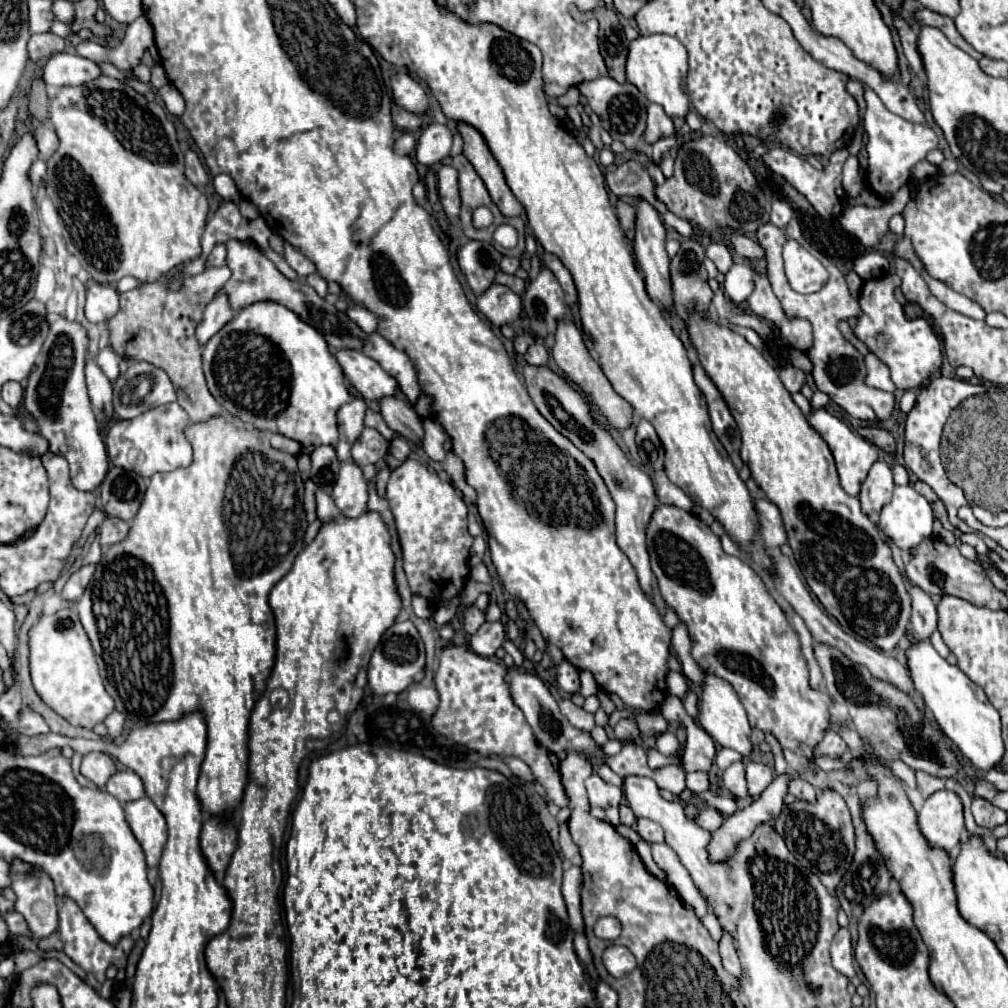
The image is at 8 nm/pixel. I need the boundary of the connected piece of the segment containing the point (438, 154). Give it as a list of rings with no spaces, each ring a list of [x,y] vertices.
[[[431,123],[419,137],[417,143],[417,161],[421,165],[437,165],[445,157],[449,157],[451,151],[451,131],[445,125]]]

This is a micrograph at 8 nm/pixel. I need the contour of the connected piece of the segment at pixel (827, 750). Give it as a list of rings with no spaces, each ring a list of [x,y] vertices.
[[[827,731],[825,737],[813,747],[813,759],[827,755],[827,757],[841,757],[847,751],[847,745],[835,731]]]

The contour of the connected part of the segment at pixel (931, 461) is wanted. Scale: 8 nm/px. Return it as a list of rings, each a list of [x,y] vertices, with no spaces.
[[[933,377],[929,381],[929,385],[925,385],[921,389],[921,393],[917,395],[917,403],[915,407],[909,411],[907,415],[907,427],[905,427],[905,465],[907,469],[923,483],[927,483],[935,493],[937,497],[943,501],[947,513],[949,513],[949,521],[953,527],[957,527],[959,531],[963,533],[969,533],[969,527],[957,517],[957,509],[961,505],[965,505],[965,497],[963,497],[963,491],[953,485],[947,475],[945,475],[945,469],[941,465],[941,459],[939,459],[939,439],[941,439],[941,431],[943,431],[943,425],[949,417],[949,413],[957,407],[957,403],[963,403],[967,397],[971,395],[979,395],[979,393],[985,393],[985,385],[973,385],[973,383],[967,383],[967,381],[961,381],[961,379],[949,379],[949,377]]]

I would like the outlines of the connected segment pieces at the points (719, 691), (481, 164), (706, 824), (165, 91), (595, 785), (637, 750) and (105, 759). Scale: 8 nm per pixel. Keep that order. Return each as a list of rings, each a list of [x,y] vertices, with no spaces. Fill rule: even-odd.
[[[705,675],[705,685],[703,685],[703,693],[701,693],[701,715],[699,715],[699,723],[713,737],[713,741],[719,743],[721,747],[735,749],[745,759],[753,755],[751,725],[747,721],[747,713],[745,713],[741,701],[739,701],[737,693],[733,691],[733,687],[727,681],[717,679],[713,675]]]
[[[461,121],[457,125],[457,131],[461,133],[461,137],[465,141],[463,155],[471,161],[471,165],[475,167],[479,177],[485,181],[493,203],[499,207],[499,211],[505,217],[519,217],[523,213],[523,205],[511,193],[511,189],[505,181],[503,169],[497,163],[497,159],[493,157],[493,153],[489,151],[483,135],[473,125],[461,123]]]
[[[703,807],[699,817],[695,819],[695,823],[705,831],[715,831],[723,823],[723,815],[713,807]]]
[[[165,85],[165,87],[161,87],[161,89],[159,89],[159,97],[163,99],[163,103],[165,103],[165,107],[167,107],[167,111],[169,111],[171,115],[177,115],[177,117],[183,115],[185,101],[183,101],[181,93],[179,93],[173,85]]]
[[[595,773],[585,781],[585,787],[587,787],[587,797],[589,797],[591,807],[607,809],[611,805],[619,805],[621,797],[623,797],[623,791],[619,787],[613,787],[613,785],[605,783]]]
[[[627,741],[619,755],[603,755],[603,761],[621,777],[627,775],[651,775],[651,769],[647,765],[647,755],[641,743]]]
[[[87,753],[81,763],[81,775],[95,783],[99,789],[105,787],[111,775],[115,775],[115,763],[107,753]]]

